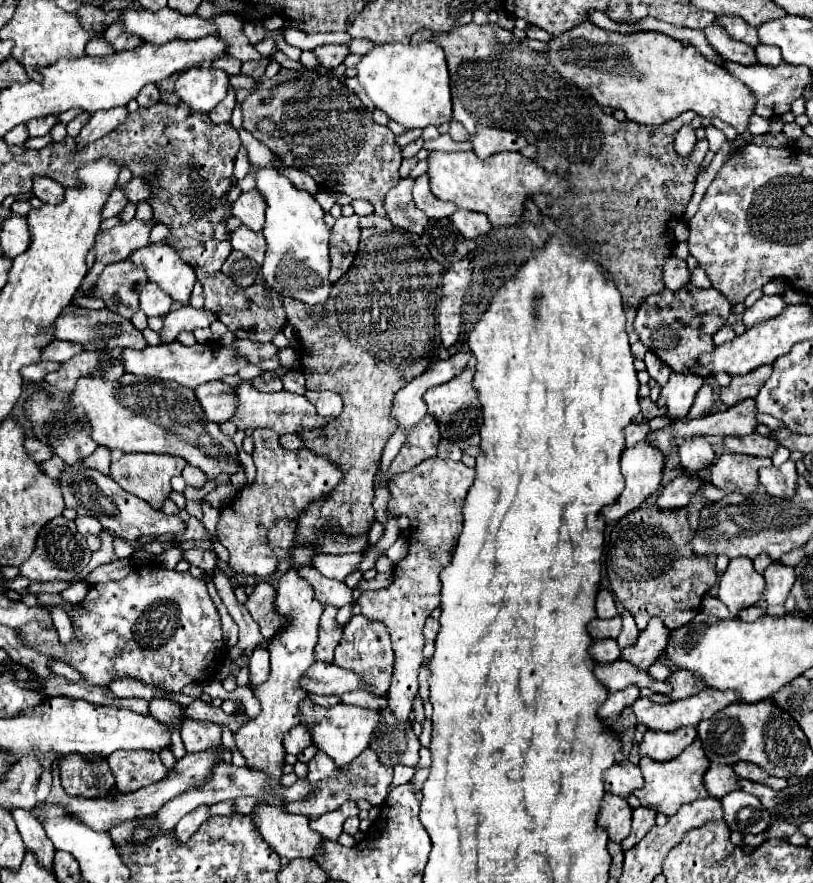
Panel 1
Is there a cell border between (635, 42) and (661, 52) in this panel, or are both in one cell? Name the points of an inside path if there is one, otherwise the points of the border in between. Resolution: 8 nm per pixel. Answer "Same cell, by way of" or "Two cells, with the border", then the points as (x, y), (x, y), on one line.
Same cell, by way of (647, 52)

